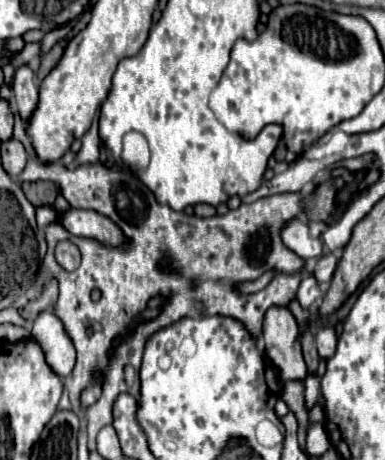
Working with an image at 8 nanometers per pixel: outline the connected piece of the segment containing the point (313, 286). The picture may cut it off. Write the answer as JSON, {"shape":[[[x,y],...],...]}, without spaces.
{"shape":[[[308,273],[308,275],[302,279],[302,283],[300,283],[300,289],[298,289],[296,299],[300,301],[302,309],[308,309],[308,307],[310,307],[314,301],[318,301],[320,297],[322,297],[322,291],[320,291],[316,279],[312,277],[312,273]]]}

